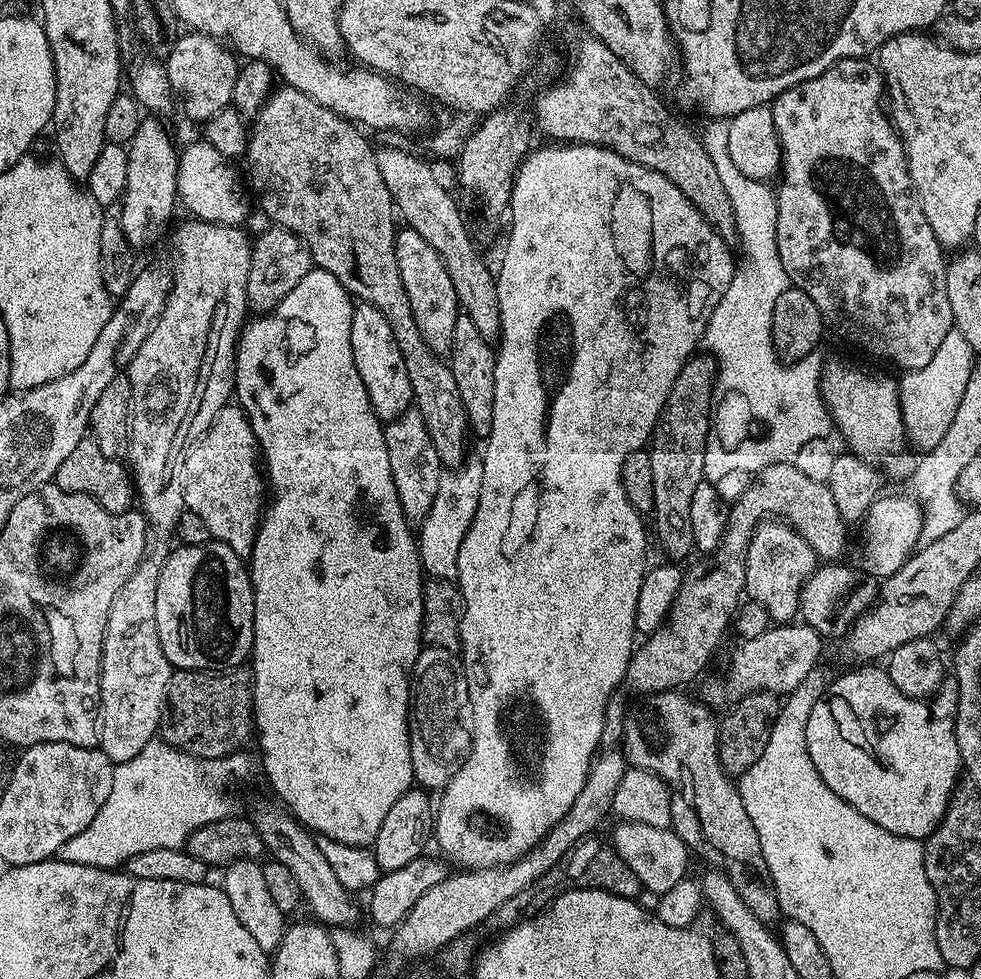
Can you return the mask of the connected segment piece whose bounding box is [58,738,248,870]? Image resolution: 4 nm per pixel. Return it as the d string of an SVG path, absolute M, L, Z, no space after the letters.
M154 738L149 744L142 746L142 751L134 754L130 762L115 765L109 798L98 810L94 820L80 834L61 846L59 859L116 870L127 865L134 854L143 854L145 850L184 848L194 830L233 815L232 796L227 788L247 776L248 760L244 754L223 756L221 760L201 760L172 748L163 738Z

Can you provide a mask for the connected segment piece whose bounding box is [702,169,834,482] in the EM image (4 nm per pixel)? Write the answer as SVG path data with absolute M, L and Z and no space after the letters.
M731 169L730 178L736 184L734 222L744 261L735 265L730 286L726 286L726 294L722 294L722 302L718 302L702 341L703 347L716 361L716 387L710 421L714 438L709 439L706 446L704 463L704 479L713 482L733 470L755 474L771 464L787 464L798 450L802 450L802 446L806 446L806 442L825 438L834 428L824 405L824 395L820 392L820 373L824 370L825 361L807 356L786 366L785 361L776 355L772 341L774 302L778 302L778 294L790 286L786 270L782 270L782 258L778 256L776 192L771 183L747 177L736 169Z

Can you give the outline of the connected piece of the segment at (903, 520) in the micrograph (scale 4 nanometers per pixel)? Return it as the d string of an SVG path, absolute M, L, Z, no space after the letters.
M881 495L873 502L863 518L862 527L859 529L860 548L856 549L852 556L849 555L849 565L873 578L892 576L917 551L921 543L922 518L923 510L911 495Z

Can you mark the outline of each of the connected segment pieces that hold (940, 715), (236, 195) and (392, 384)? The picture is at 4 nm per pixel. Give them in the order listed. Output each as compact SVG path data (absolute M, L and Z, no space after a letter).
M856 666L853 672L848 672L845 676L834 679L827 685L824 695L810 710L810 720L806 724L806 747L809 750L810 759L817 767L818 774L822 781L834 793L841 796L847 803L850 803L858 811L870 818L870 821L881 824L886 830L890 830L899 836L914 838L923 841L942 822L944 811L948 809L948 804L952 801L952 793L955 792L957 784L962 780L962 765L960 762L960 751L956 741L956 696L958 695L957 680L954 676L945 677L940 685L939 693L929 700L912 700L898 686L890 682L887 671L878 666Z
M197 138L193 144L179 149L176 161L176 195L181 205L189 208L191 215L207 224L243 225L248 208L244 205L244 196L240 193L240 184L236 181L236 172L231 168L229 157L218 154L208 141Z
M360 302L353 307L350 350L354 354L354 366L358 366L358 374L362 374L362 386L366 386L372 409L381 422L396 420L413 407L410 374L406 374L406 365L398 350L398 338L394 338L394 330L390 330L390 322L386 322L378 306Z

